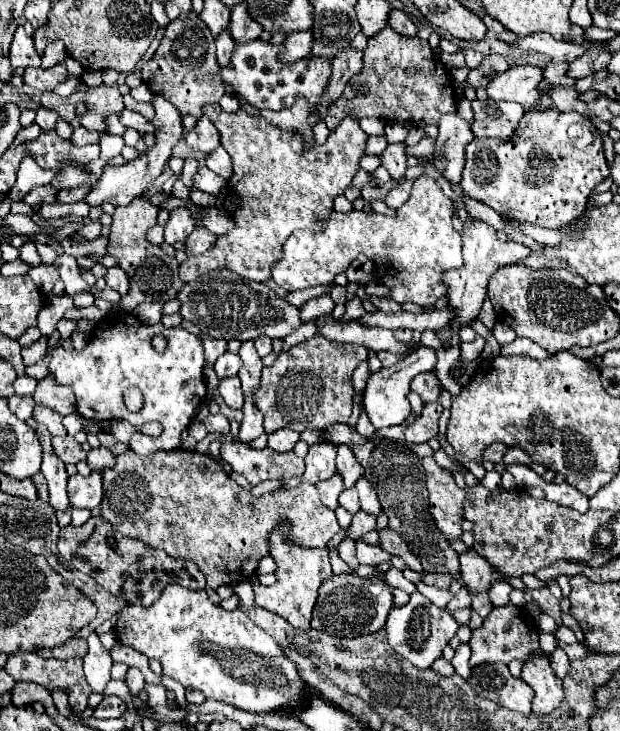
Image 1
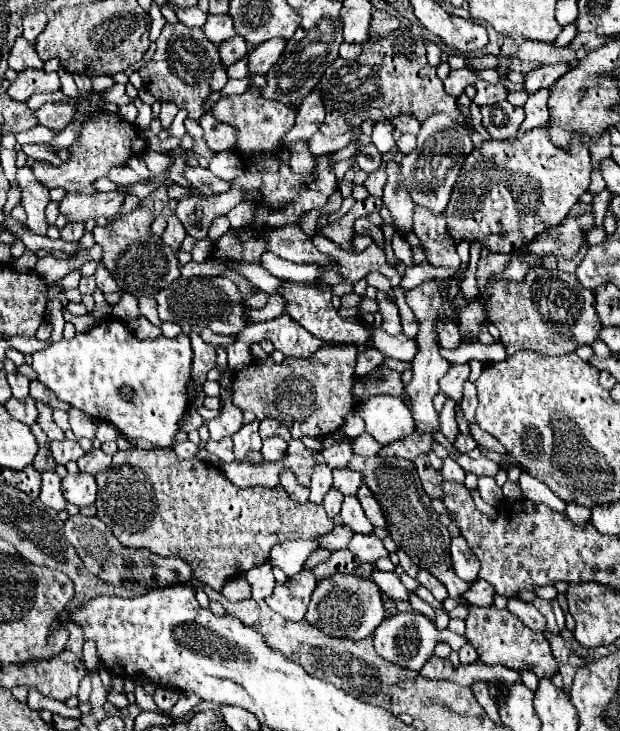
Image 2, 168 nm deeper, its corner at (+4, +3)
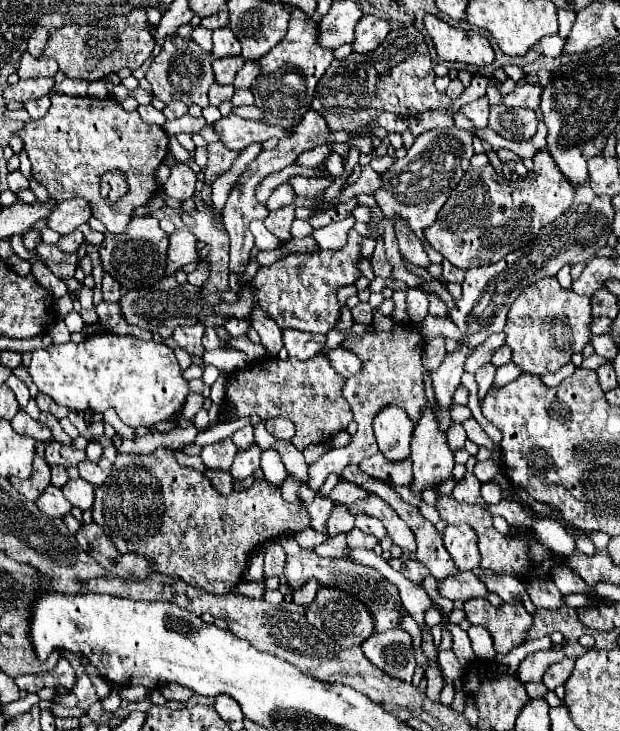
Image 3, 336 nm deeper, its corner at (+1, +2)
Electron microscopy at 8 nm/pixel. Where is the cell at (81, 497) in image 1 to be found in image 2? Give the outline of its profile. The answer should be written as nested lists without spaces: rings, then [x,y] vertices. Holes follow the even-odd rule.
[[[88,473],[68,475],[62,479],[62,493],[66,501],[76,507],[92,505],[96,499],[96,479]]]

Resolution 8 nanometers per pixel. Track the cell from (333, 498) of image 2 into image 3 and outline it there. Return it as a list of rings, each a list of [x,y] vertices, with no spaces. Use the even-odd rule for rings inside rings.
[[[335,506],[333,512],[331,512],[331,518],[329,518],[327,526],[329,526],[329,536],[347,534],[355,526],[355,518],[343,506]]]

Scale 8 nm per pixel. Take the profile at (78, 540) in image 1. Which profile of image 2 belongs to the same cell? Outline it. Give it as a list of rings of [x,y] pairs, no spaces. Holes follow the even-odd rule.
[[[74,515],[66,521],[66,539],[76,547],[76,553],[80,555],[84,567],[92,571],[92,575],[104,579],[104,583],[114,585],[114,587],[124,587],[137,594],[144,594],[148,589],[156,587],[168,587],[176,583],[188,583],[192,581],[192,567],[184,563],[180,557],[160,557],[152,551],[144,549],[128,549],[120,545],[120,541],[112,535],[110,527],[104,525],[98,517],[84,517],[84,515]]]

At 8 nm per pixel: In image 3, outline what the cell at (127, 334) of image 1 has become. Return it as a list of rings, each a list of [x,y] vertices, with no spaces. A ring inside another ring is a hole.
[[[107,332],[89,336],[81,344],[67,342],[35,350],[29,374],[39,392],[53,398],[55,404],[77,412],[105,412],[113,408],[121,422],[131,428],[151,426],[171,418],[189,394],[169,346]]]

